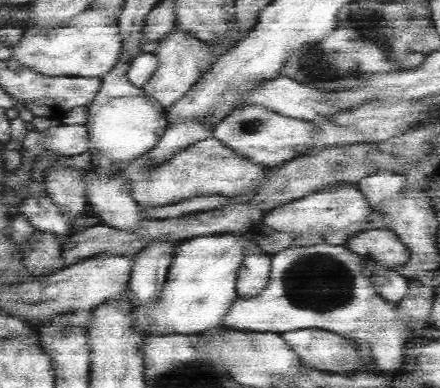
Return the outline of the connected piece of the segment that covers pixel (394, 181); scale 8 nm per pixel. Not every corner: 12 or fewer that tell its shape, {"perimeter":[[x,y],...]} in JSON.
{"perimeter":[[375,172],[357,184],[373,208],[403,188],[407,176]]}

